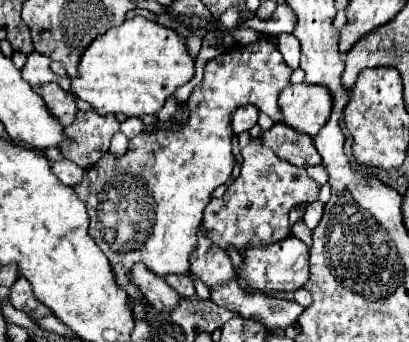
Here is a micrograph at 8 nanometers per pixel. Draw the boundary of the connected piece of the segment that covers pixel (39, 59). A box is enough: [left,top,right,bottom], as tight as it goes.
[23,53,74,95]

